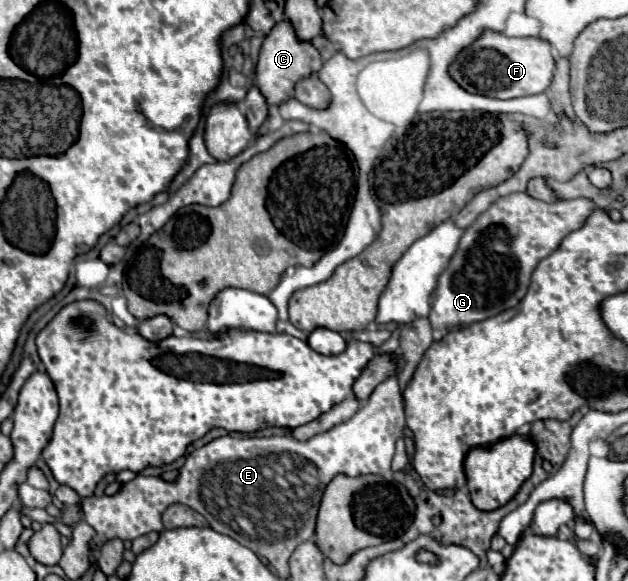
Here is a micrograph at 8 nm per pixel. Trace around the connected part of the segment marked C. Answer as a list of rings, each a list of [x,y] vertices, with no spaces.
[[[280,21],[272,27],[272,31],[266,35],[262,43],[260,61],[256,67],[256,85],[270,105],[280,105],[280,101],[286,101],[292,95],[294,83],[298,79],[318,73],[320,67],[322,67],[320,51],[310,41],[300,39],[290,21]]]

